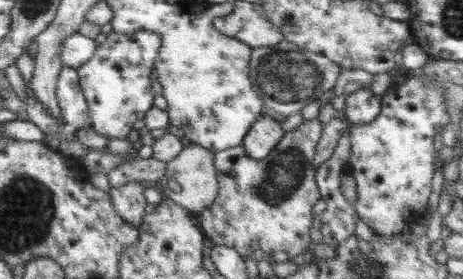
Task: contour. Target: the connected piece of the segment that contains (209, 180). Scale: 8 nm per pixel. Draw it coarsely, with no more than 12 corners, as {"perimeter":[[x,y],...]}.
{"perimeter":[[183,146],[161,191],[198,215],[218,195],[214,154]]}

